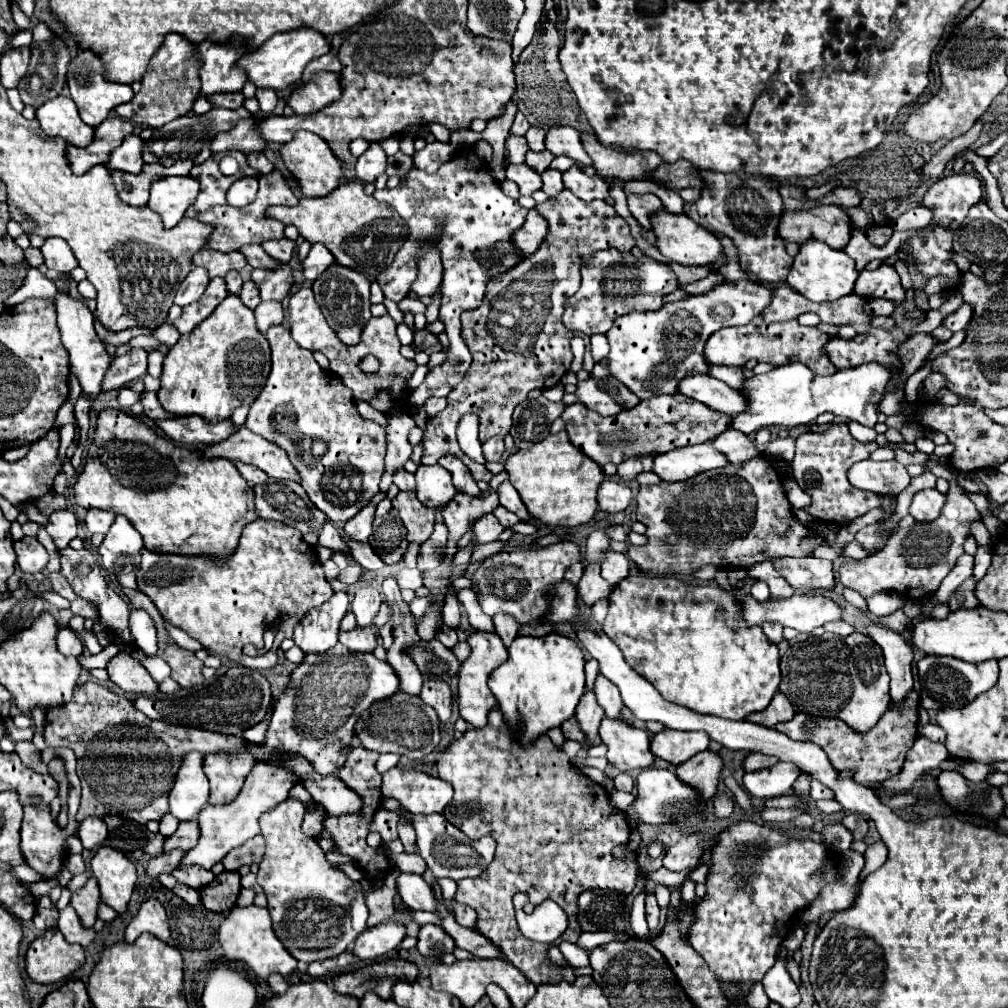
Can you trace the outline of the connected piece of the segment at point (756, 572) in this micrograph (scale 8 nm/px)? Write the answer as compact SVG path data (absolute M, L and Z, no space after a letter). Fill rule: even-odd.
M759 562L759 564L755 564L755 566L753 566L751 570L747 570L747 572L749 572L751 576L755 576L757 580L767 582L771 588L789 588L789 584L779 578L779 574L775 572L775 568L773 568L771 562Z

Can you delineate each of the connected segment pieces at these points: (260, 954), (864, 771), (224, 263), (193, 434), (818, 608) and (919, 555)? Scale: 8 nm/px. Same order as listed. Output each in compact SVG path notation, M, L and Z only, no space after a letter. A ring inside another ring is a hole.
M255 904L245 906L245 908L241 908L241 906L231 908L231 912L227 914L227 918L223 920L223 924L219 928L219 942L223 946L227 960L247 964L261 978L267 978L271 972L289 976L297 968L297 960L283 948L279 938L273 934L271 916L269 916L267 908L261 908Z
M911 690L907 692L907 700L903 700L903 712L895 712L895 708L889 706L889 710L875 724L875 728L867 732L855 732L839 718L819 718L803 712L797 712L793 720L777 724L775 728L785 736L789 736L791 740L809 740L819 744L839 772L853 772L855 782L871 786L875 782L883 782L895 776L895 772L901 772L905 754L917 738L917 710L919 710L919 694Z
M203 248L193 256L193 264L195 266L205 266L209 276L225 276L231 270L231 258L229 254L223 252L215 252L211 248Z
M175 416L169 420L159 420L157 426L161 426L163 432L179 444L215 444L231 436L237 428L231 420L207 424L201 416Z
M751 594L739 598L739 606L743 610L743 620L747 626L761 626L765 622L775 622L781 626L795 628L799 632L811 632L825 622L833 622L841 618L841 608L821 594L793 594L791 598L767 598L765 602L757 602Z
M957 480L949 482L947 502L933 522L915 522L911 528L899 528L887 540L881 552L867 556L863 560L845 560L839 568L839 580L843 586L857 590L861 596L871 596L875 592L897 592L907 600L925 600L941 584L941 580L955 566L957 558L963 554L963 542L969 536L969 522L979 518L975 504Z

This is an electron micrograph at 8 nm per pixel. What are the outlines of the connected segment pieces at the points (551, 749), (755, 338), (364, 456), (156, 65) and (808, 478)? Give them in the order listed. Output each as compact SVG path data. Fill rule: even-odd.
M493 708L489 712L489 724L485 728L469 728L459 740L451 742L443 758L437 762L437 770L439 778L453 784L455 788L455 796L447 804L443 816L461 832L465 832L471 840L479 840L489 834L497 842L495 858L483 870L483 874L477 878L463 878L457 882L459 888L455 900L459 904L471 906L477 912L475 930L487 936L501 950L501 954L511 964L515 964L535 986L559 980L573 982L575 974L571 968L551 970L555 968L555 964L549 960L547 950L553 944L529 942L527 938L523 938L515 920L513 896L517 892L523 892L529 896L533 904L543 902L547 898L555 900L571 918L567 928L567 940L577 942L581 934L577 922L577 898L581 892L585 892L585 888L615 890L621 896L629 896L635 890L637 880L641 876L647 876L647 872L637 862L619 862L613 858L611 850L615 846L625 846L629 842L631 828L627 818L623 820L625 812L617 810L609 802L609 792L603 786L595 784L591 778L587 778L579 768L575 768L567 754L553 746L549 736L539 736L539 740L535 740L531 748L523 748L523 744L515 740L515 732L507 726L499 708Z
M755 316L755 320L751 320L747 326L721 328L719 332L711 334L711 338L705 344L705 358L711 364L727 364L727 366L745 366L745 362L751 358L757 362L769 362L773 366L803 362L815 374L823 376L837 372L831 360L827 360L827 352L823 352L823 344L827 344L827 340L829 336L825 332L821 332L819 328L801 326L797 320L767 324L763 316Z
M277 324L271 326L265 332L269 344L271 344L271 374L267 378L267 384L255 398L255 402L249 408L245 426L263 436L265 440L273 440L285 452L289 454L293 466L299 470L301 486L305 488L309 500L333 522L333 524L345 524L351 520L369 500L379 492L379 480L383 476L383 460L385 460L385 430L365 420L355 406L355 400L345 384L341 384L339 376L335 376L329 370L323 370L313 354L291 338L291 332L287 326Z
M167 34L163 44L159 46L159 50L155 52L155 56L151 58L147 72L141 80L141 90L133 96L131 102L121 104L119 108L115 108L115 114L131 120L131 124L137 126L147 126L147 128L161 128L163 124L179 118L183 114L183 106L185 106L185 114L189 114L193 110L193 102L199 98L199 68L195 68L195 46L191 42L185 40L185 36L179 34Z
M847 424L831 426L825 432L805 432L797 438L797 450L795 450L795 458L793 458L791 466L793 466L799 486L803 490L807 490L807 494L813 498L809 512L819 522L835 522L839 526L845 526L851 520L867 514L869 510L873 510L881 504L881 498L877 494L857 490L847 480L847 470L855 462L869 458L869 454L873 450L877 450L877 444L875 442L869 442L869 444L857 442L849 434Z

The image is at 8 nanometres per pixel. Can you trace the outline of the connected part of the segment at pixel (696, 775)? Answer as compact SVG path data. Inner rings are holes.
M709 750L699 752L691 760L683 762L675 768L679 780L683 780L685 784L691 784L691 788L695 788L699 792L699 796L703 796L703 800L707 800L707 802L717 792L717 784L721 780L721 770L723 770L723 762L721 762L719 754L713 754Z

